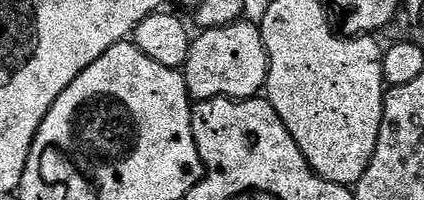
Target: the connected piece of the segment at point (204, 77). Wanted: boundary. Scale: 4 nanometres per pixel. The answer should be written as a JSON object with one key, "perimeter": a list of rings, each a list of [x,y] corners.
{"perimeter":[[[247,23],[208,28],[192,39],[185,75],[187,91],[196,101],[216,100],[218,96],[225,96],[228,100],[250,100],[264,91],[267,83],[267,47],[263,44],[259,24]]]}

